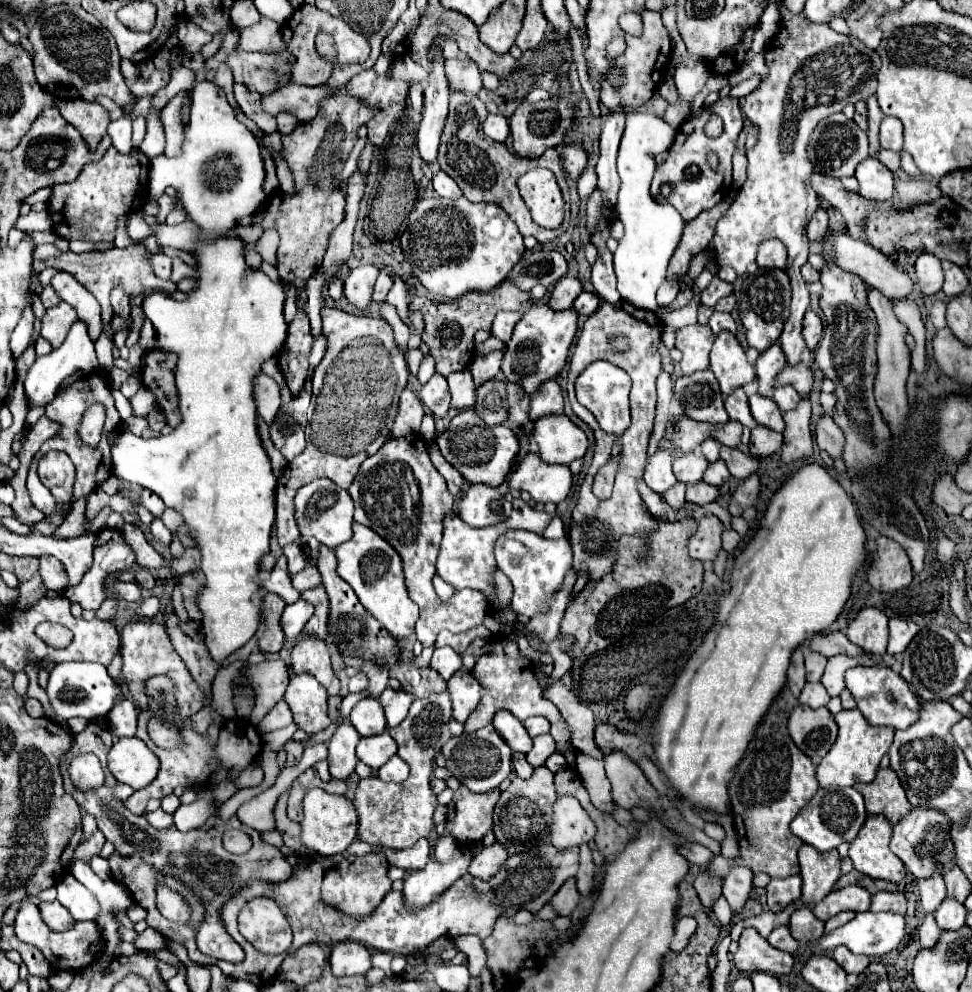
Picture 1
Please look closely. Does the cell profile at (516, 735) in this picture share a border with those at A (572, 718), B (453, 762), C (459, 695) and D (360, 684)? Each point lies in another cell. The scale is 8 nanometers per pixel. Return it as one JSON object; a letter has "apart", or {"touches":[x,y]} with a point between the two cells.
{"A":"apart","B":{"touches":[501,737]},"C":"apart","D":"apart"}

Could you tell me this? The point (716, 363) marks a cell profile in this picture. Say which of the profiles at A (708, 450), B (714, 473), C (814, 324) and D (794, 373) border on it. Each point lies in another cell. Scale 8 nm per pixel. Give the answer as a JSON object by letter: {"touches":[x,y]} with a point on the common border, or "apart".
{"A":"apart","B":"apart","C":"apart","D":"apart"}

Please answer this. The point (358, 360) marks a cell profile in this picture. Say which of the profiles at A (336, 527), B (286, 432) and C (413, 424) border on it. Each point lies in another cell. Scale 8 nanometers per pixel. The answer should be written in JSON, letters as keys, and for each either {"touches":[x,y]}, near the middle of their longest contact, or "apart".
{"A":{"touches":[306,484]},"B":{"touches":[308,421]},"C":{"touches":[398,402]}}

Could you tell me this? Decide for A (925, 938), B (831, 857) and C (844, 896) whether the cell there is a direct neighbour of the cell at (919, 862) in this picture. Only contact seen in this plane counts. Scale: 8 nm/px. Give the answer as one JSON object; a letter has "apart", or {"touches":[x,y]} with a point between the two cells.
{"A":"apart","B":"apart","C":"apart"}

